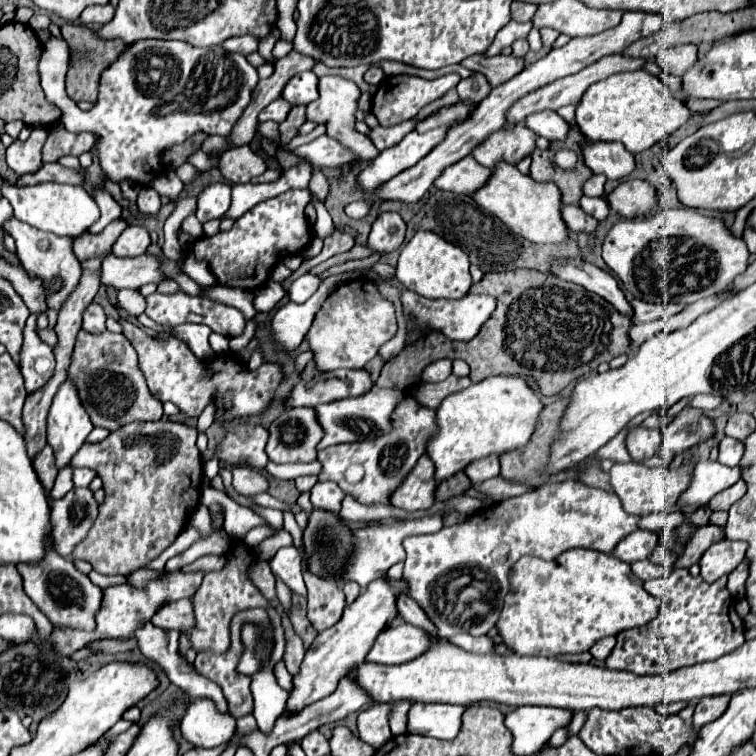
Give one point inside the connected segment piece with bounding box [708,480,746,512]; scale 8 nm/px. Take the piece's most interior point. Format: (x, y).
(723, 501)

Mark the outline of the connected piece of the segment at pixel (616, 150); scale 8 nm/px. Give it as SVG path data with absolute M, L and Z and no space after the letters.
M590 142L584 146L584 162L594 174L618 180L634 170L634 156L620 142Z

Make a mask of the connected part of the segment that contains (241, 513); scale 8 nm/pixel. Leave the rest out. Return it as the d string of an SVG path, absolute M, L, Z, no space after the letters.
M206 488L204 492L204 504L220 504L224 508L224 530L228 532L230 538L244 538L248 530L254 526L262 526L266 520L254 514L250 508L240 506L236 500L226 496L224 492L216 488Z

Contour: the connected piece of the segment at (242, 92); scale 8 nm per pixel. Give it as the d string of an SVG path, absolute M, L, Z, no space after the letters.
M52 36L44 44L44 52L38 62L42 90L46 98L62 110L62 124L68 132L78 134L90 130L100 136L96 144L100 166L114 182L134 180L138 184L150 184L164 170L160 164L160 152L174 144L182 144L198 130L206 134L228 136L236 120L242 116L242 110L250 104L252 90L258 84L256 68L248 64L242 54L226 52L222 46L194 48L188 42L178 40L140 40L128 46L128 50L101 74L98 104L90 112L84 112L64 92L64 78L70 66L70 58L70 46L64 38Z

